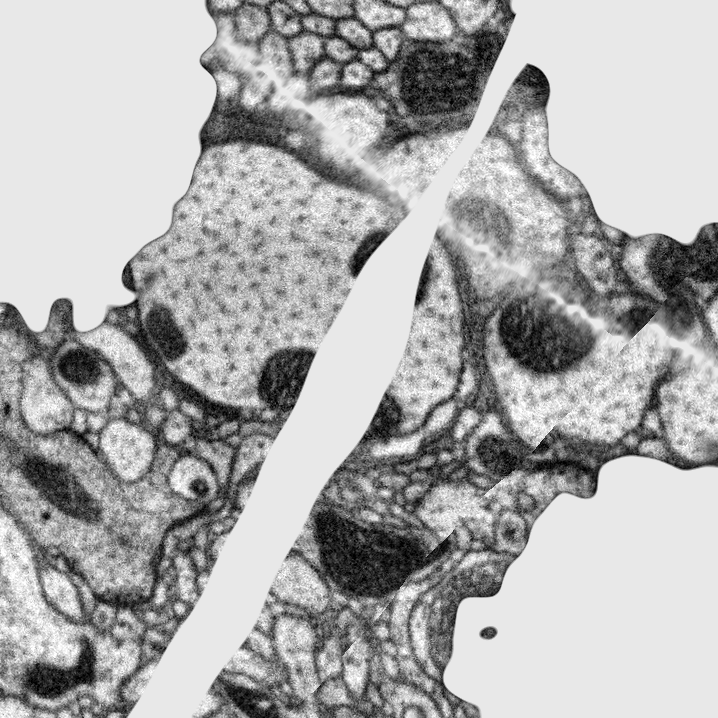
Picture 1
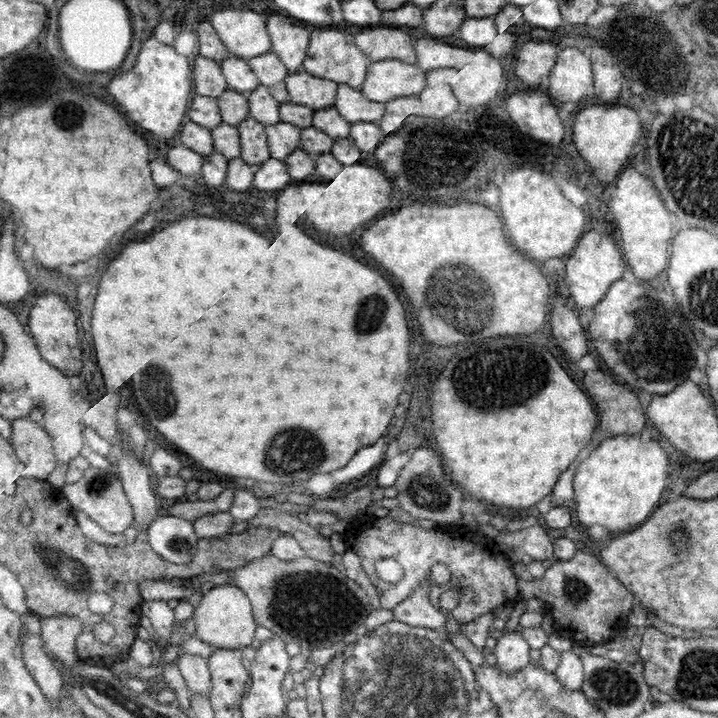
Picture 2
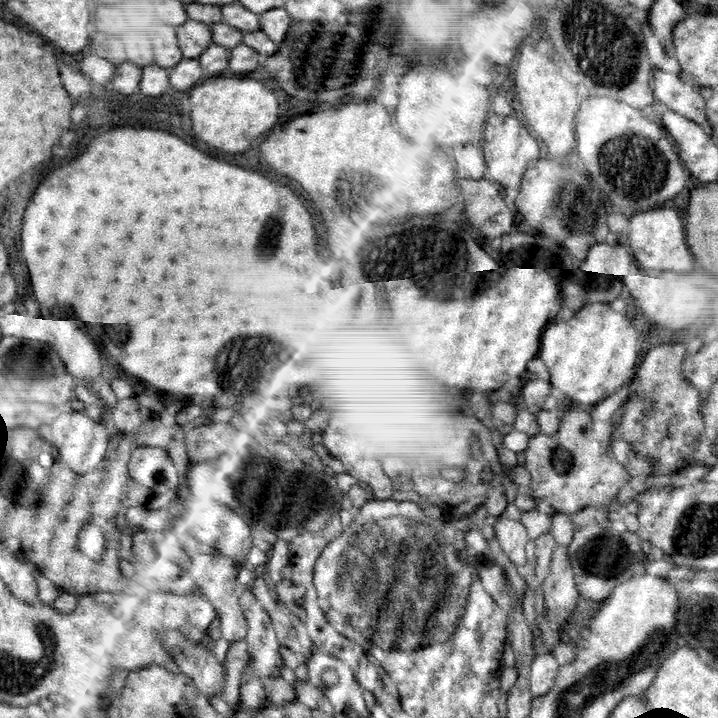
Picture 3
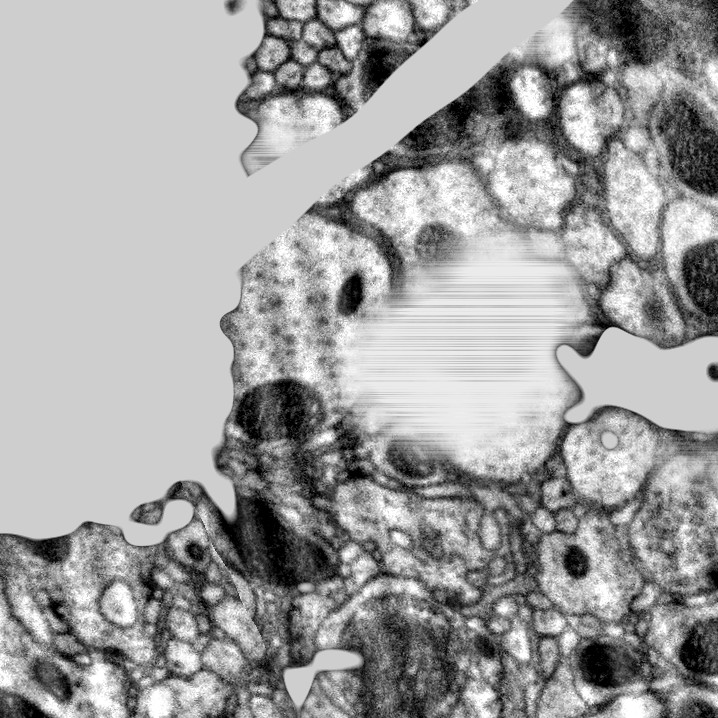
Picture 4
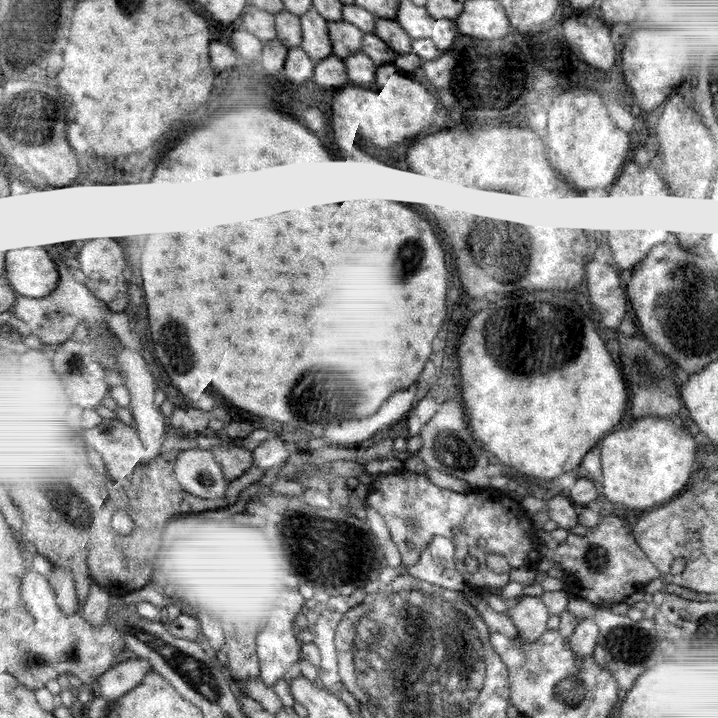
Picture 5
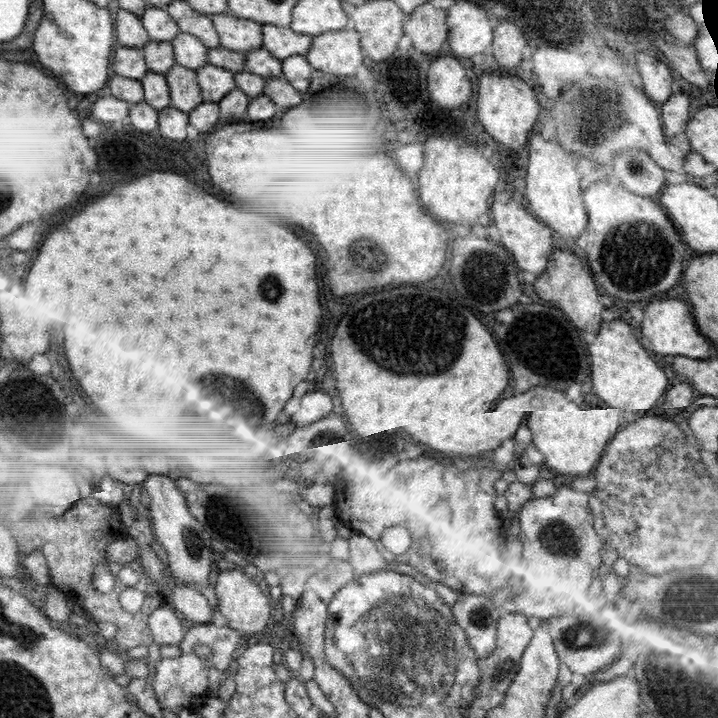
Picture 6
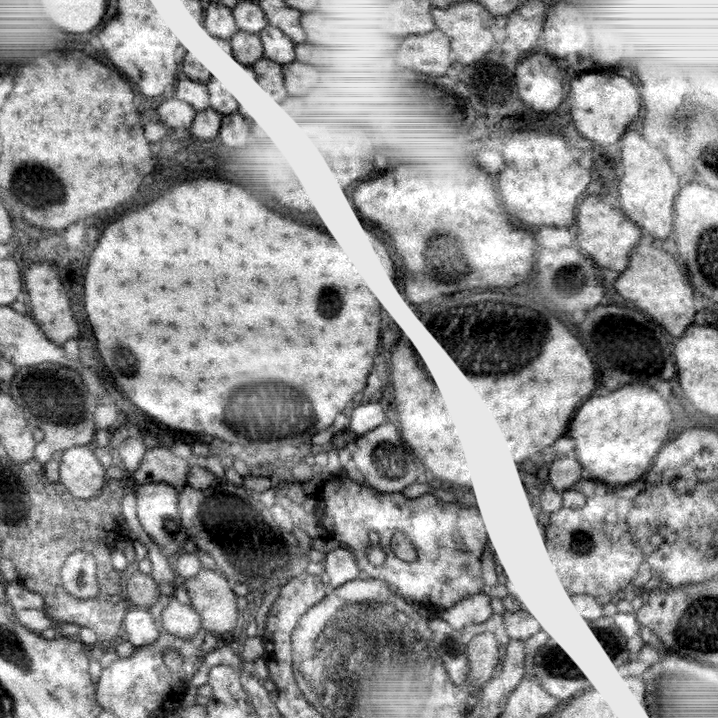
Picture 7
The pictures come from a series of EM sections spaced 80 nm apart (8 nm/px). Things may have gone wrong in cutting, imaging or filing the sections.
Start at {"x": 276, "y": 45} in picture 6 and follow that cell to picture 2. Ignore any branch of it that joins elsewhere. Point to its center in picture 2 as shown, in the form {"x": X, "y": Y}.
{"x": 352, "y": 105}

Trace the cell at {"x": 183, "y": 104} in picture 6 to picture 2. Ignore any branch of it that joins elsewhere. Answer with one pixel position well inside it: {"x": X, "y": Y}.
{"x": 254, "y": 151}

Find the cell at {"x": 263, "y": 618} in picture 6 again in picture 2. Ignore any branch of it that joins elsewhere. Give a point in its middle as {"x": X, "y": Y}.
{"x": 225, "y": 619}

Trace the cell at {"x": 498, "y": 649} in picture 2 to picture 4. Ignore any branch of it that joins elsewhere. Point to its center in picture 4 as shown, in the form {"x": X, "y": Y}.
{"x": 516, "y": 643}

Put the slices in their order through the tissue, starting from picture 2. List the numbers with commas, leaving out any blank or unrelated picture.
2, 5, 1, 3, 4, 7, 6

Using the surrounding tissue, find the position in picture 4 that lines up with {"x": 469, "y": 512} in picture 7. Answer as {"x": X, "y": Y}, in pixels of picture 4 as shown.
{"x": 500, "y": 510}

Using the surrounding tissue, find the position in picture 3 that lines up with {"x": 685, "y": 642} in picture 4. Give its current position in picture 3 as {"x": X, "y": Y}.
{"x": 675, "y": 529}

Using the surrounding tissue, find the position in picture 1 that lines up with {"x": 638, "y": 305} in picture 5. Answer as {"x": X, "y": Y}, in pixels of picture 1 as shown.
{"x": 626, "y": 267}

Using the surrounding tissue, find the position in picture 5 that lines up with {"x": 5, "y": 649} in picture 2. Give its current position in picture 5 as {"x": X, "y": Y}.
{"x": 10, "y": 593}

